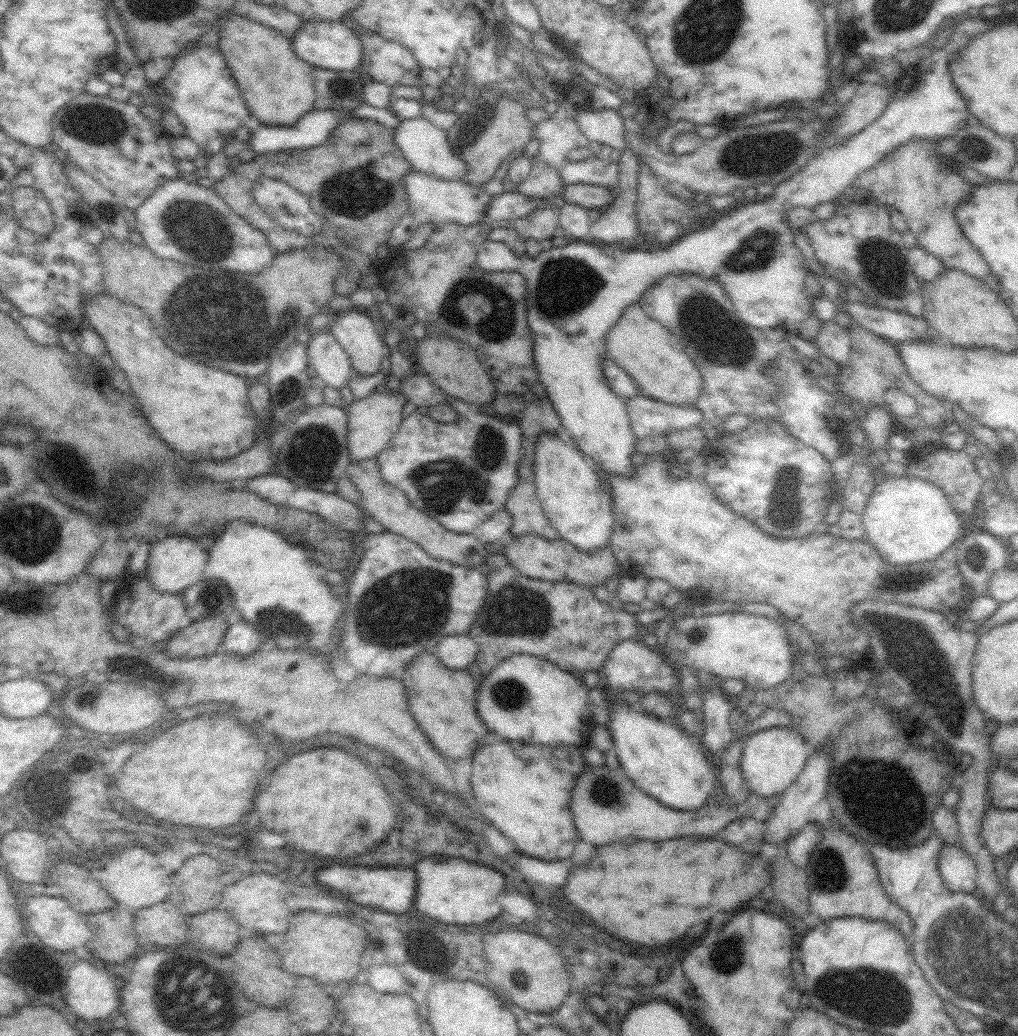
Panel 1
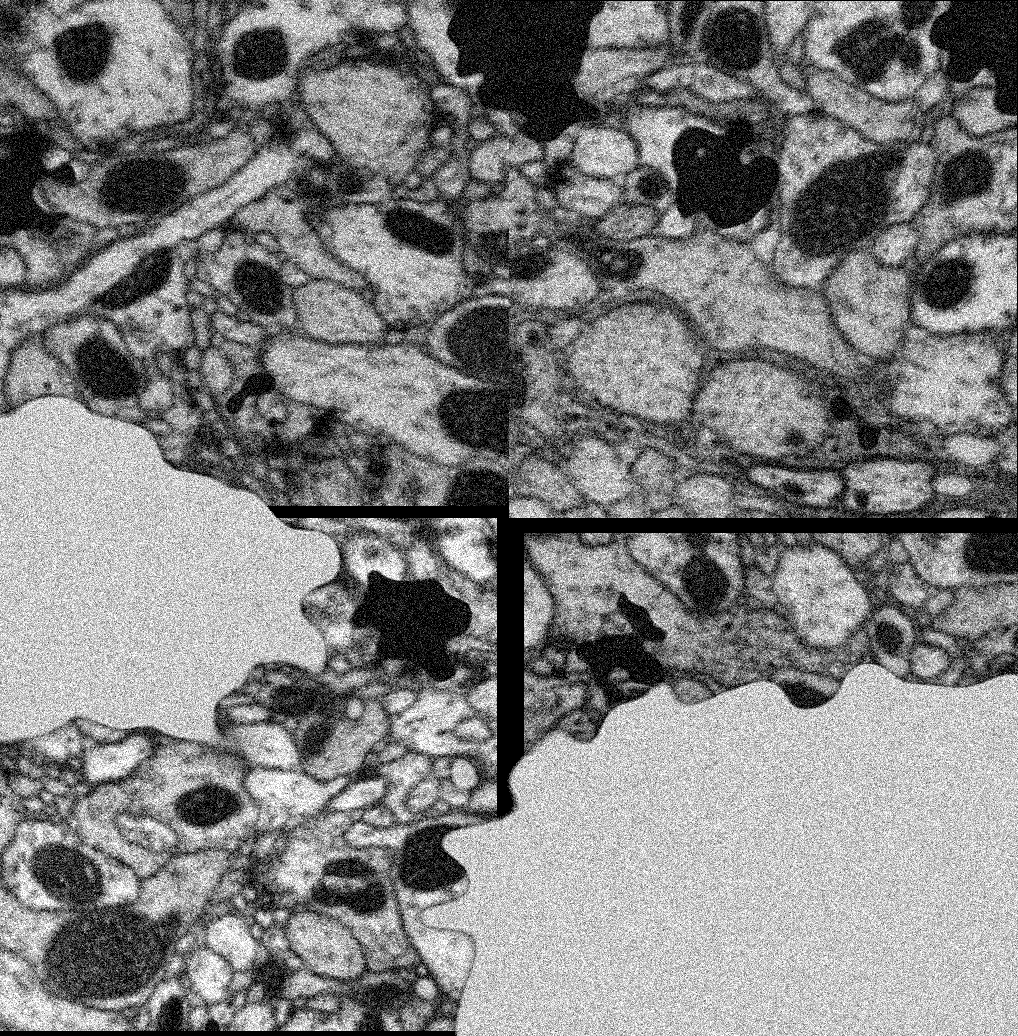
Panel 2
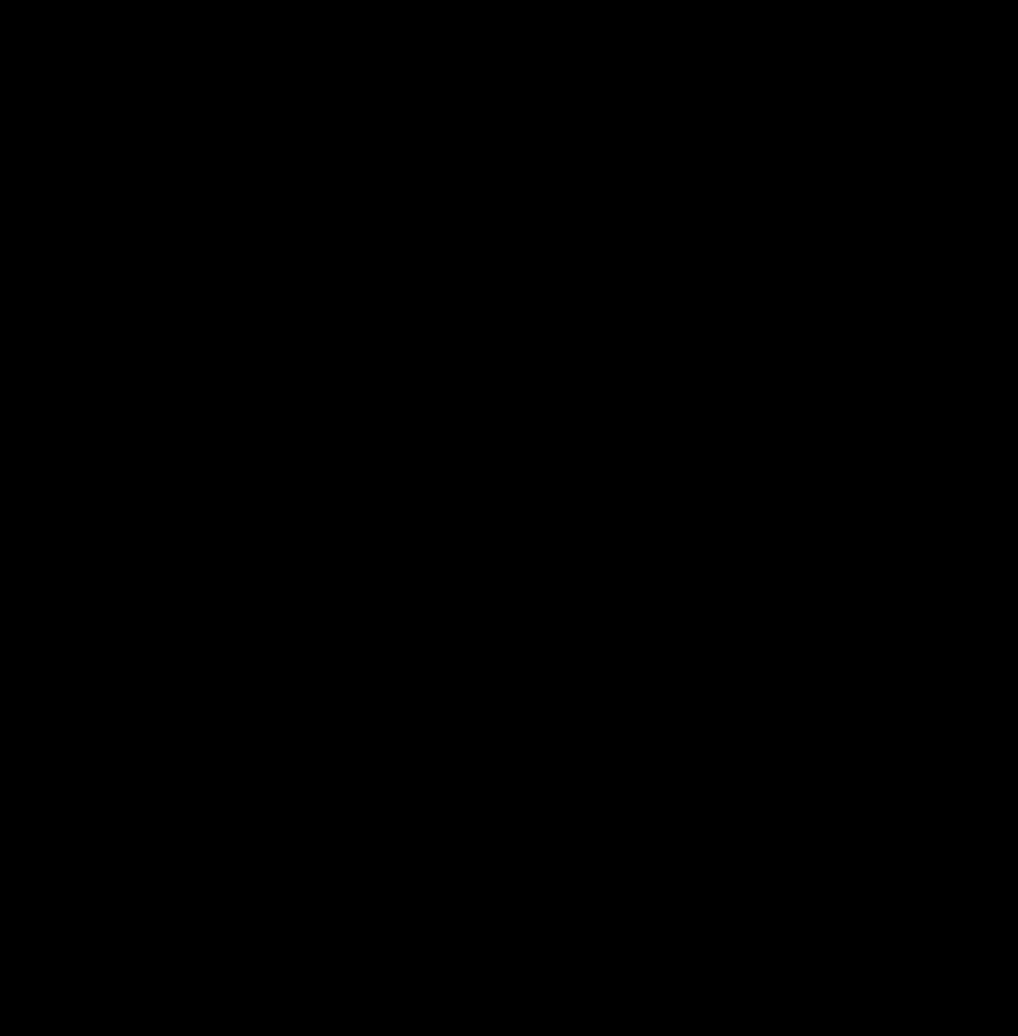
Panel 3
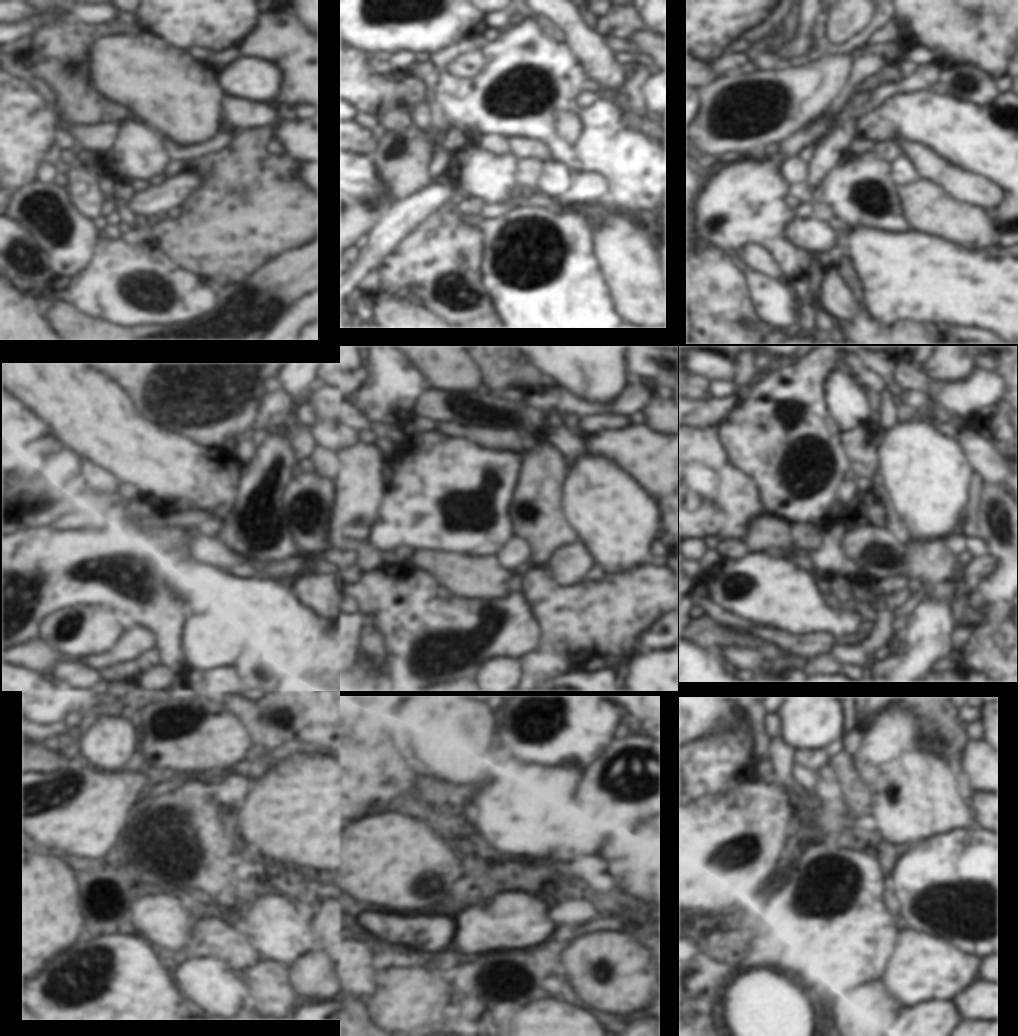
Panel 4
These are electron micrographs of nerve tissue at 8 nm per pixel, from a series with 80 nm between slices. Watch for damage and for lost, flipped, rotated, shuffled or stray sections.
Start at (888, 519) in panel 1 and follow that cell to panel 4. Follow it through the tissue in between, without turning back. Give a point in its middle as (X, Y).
(928, 477)

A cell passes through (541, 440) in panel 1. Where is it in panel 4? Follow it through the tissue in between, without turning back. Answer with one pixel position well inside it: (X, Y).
(613, 515)

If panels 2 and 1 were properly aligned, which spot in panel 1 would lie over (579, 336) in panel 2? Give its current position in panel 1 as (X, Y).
(133, 760)

